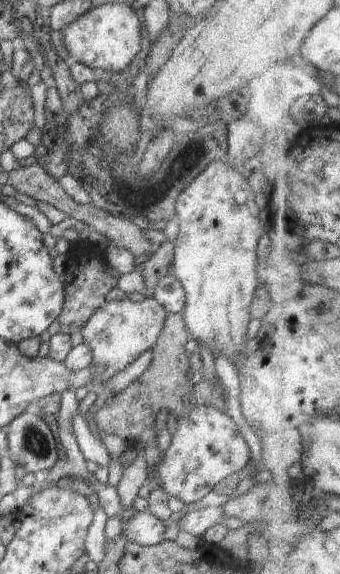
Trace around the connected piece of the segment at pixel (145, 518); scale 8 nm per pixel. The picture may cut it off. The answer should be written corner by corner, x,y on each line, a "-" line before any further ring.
150,511
135,512
123,523
123,534
130,542
145,547
162,542
165,526
163,521
152,515

